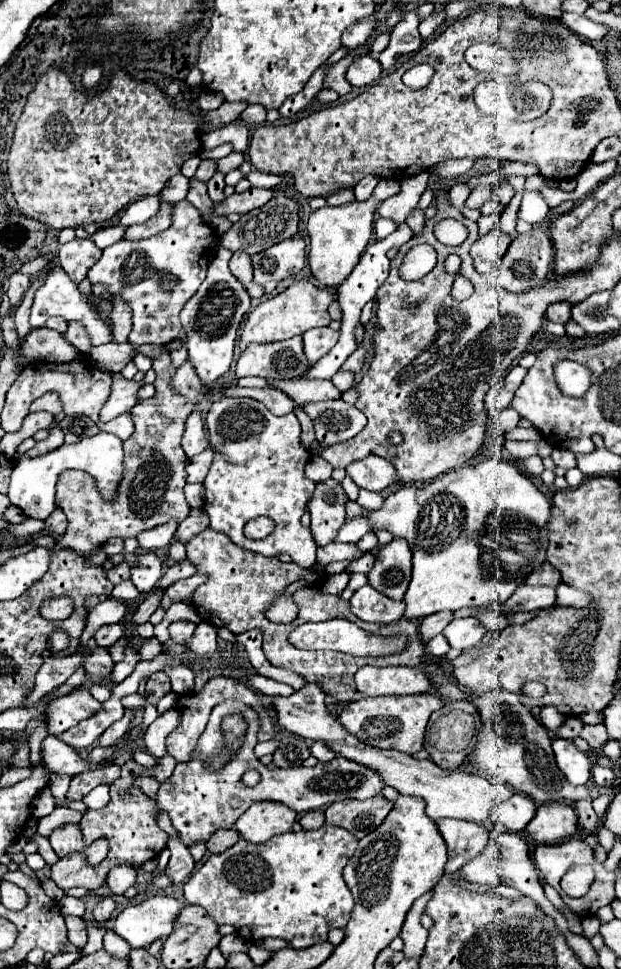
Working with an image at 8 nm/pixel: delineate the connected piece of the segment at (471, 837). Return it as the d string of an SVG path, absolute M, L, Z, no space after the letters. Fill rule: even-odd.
M438 819L436 827L448 847L448 873L458 871L462 863L468 863L470 859L480 855L488 843L488 829L470 821Z

